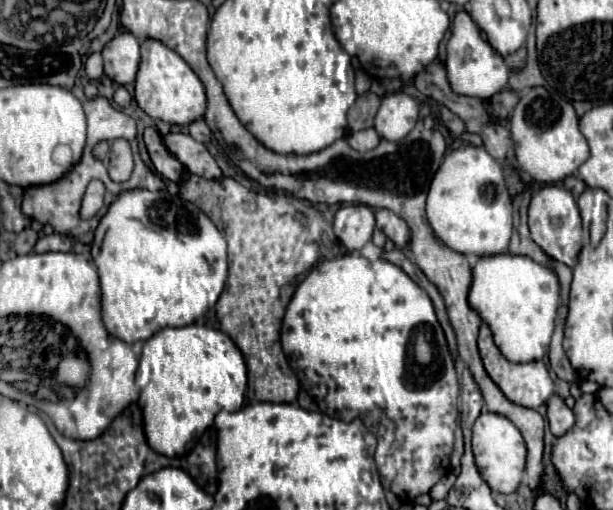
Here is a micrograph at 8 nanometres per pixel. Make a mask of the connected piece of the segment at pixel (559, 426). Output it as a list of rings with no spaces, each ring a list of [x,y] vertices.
[[[555,394],[547,400],[547,420],[549,420],[549,428],[551,428],[553,436],[561,436],[563,432],[567,432],[571,428],[571,424],[575,424],[573,410],[569,410],[565,406],[563,398],[559,398]]]

